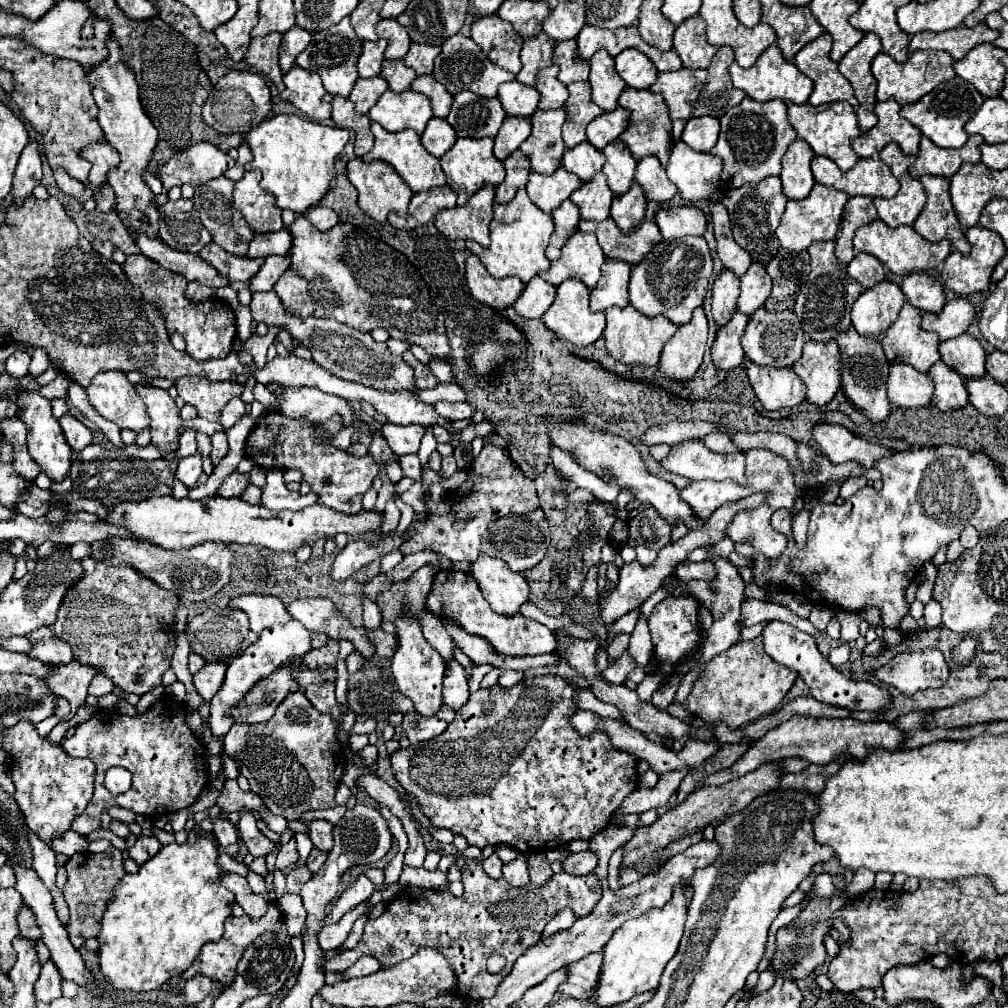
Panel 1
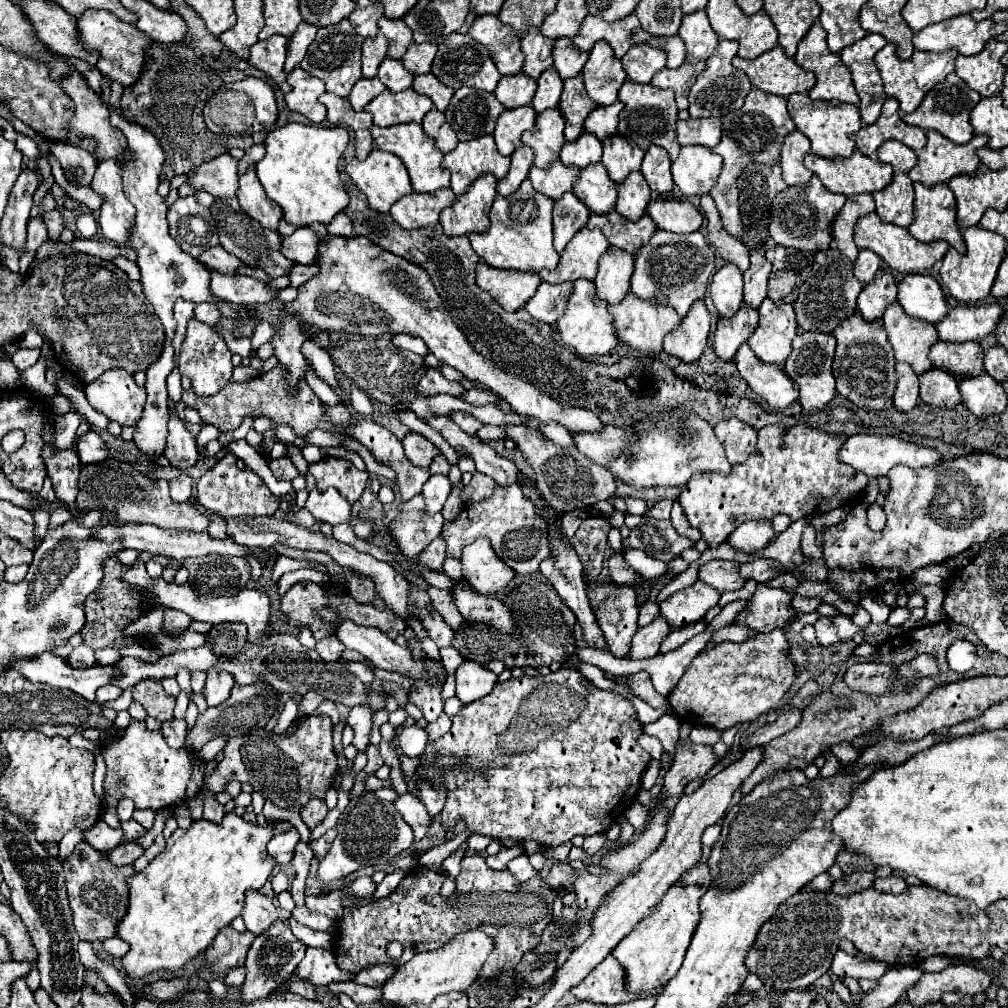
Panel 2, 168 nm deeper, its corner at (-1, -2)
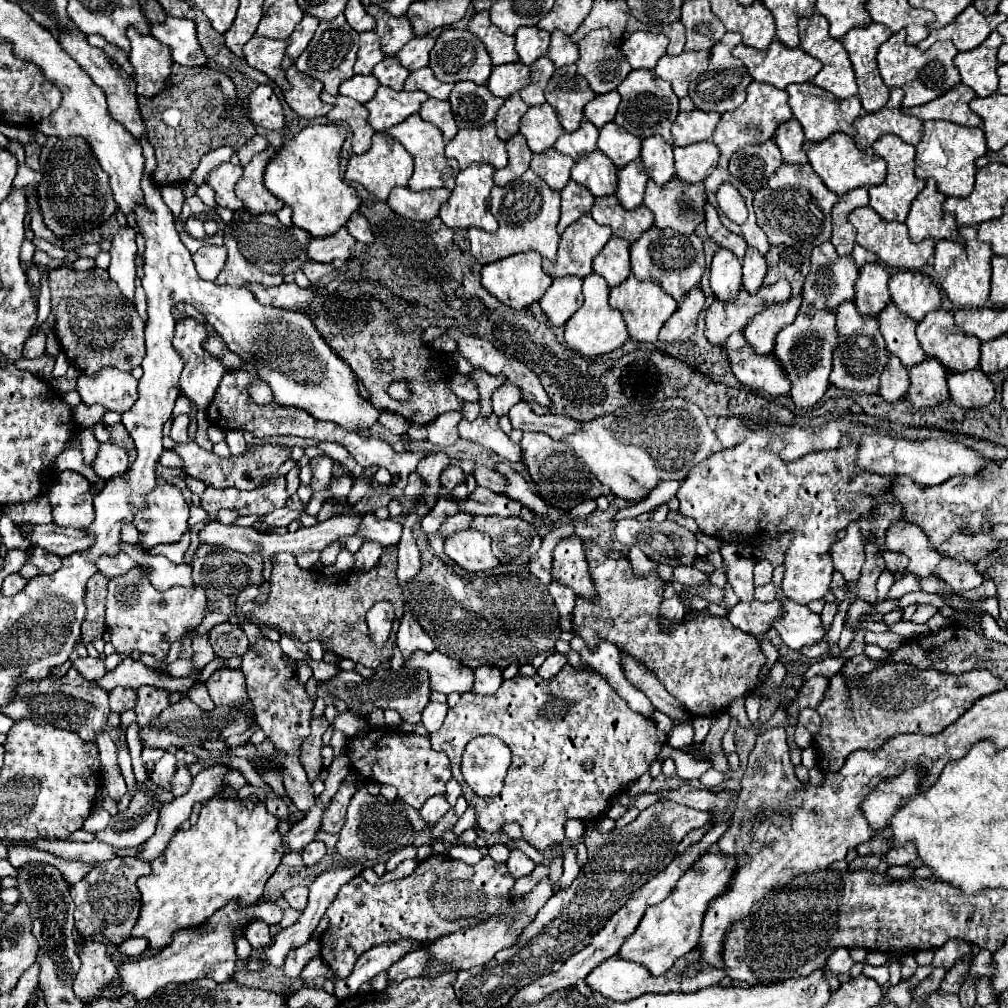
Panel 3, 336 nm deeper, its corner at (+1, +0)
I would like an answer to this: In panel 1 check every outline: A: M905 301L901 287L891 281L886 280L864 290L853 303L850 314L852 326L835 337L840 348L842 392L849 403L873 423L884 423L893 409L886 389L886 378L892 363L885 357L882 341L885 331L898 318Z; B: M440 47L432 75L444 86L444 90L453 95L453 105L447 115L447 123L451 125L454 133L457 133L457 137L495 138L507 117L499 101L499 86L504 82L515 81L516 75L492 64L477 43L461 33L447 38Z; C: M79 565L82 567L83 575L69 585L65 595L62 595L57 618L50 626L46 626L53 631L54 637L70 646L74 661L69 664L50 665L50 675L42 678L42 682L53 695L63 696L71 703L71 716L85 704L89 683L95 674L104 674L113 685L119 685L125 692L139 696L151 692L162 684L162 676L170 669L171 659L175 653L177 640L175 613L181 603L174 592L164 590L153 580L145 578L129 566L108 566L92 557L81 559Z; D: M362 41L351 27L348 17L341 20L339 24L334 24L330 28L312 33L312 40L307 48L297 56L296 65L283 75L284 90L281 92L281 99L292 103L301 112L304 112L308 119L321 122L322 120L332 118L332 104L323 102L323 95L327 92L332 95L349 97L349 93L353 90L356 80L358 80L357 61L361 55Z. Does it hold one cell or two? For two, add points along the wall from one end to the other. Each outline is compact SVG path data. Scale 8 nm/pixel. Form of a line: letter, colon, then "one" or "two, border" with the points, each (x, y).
A: two, border (852, 325), (861, 336), (870, 336), (881, 343)
B: two, border (453, 96), (458, 91), (467, 89), (483, 97), (497, 97)
C: two, border (74, 661), (78, 661), (83, 665), (90, 665), (97, 673)
D: two, border (296, 65), (315, 72), (320, 77), (326, 91)

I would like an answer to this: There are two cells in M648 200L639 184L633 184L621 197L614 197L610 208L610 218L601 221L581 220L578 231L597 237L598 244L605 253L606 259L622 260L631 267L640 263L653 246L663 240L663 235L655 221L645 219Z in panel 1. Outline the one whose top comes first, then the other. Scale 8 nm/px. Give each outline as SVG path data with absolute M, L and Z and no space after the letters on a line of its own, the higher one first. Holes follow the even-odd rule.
M633 184L621 197L614 197L610 208L610 218L615 221L623 234L638 230L645 219L648 200L639 184Z
M611 218L601 221L581 220L578 231L597 237L606 259L622 260L631 267L640 263L653 246L663 240L657 223L646 219L641 221L638 230L632 231L632 234L623 234Z

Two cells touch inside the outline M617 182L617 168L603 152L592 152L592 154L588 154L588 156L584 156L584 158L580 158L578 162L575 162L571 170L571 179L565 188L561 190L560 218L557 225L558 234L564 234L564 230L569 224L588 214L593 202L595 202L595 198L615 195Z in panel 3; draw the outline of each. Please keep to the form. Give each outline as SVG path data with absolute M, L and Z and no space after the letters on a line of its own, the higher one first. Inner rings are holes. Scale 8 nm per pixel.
M592 152L575 162L571 179L584 186L595 198L612 196L617 189L617 168L603 152Z
M570 179L565 188L561 190L560 218L557 225L558 234L564 234L564 230L569 224L588 214L593 202L595 202L595 196L592 196L584 186L580 186Z

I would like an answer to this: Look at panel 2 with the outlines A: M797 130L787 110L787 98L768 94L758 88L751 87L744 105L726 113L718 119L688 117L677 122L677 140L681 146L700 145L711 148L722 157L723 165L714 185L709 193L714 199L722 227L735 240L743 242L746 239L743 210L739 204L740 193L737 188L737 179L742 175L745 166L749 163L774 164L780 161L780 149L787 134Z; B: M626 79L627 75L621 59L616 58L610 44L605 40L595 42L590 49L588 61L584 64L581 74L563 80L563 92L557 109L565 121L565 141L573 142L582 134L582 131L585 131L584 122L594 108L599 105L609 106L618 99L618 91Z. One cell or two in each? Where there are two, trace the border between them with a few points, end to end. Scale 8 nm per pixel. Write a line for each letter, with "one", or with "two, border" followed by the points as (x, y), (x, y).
A: two, border (721, 119), (720, 138), (718, 143), (711, 149)
B: two, border (581, 74), (585, 92), (598, 105)

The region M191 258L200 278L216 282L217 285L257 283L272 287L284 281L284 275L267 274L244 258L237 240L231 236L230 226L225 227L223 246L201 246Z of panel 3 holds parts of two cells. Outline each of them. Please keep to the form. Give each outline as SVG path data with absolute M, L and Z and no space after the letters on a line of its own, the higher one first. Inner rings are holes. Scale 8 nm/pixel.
M230 226L225 227L224 247L227 249L227 259L222 271L213 280L217 285L243 286L245 284L257 283L264 286L278 286L284 281L282 274L267 274L248 262L240 252L237 240L231 236Z
M201 246L191 255L198 275L204 280L213 281L220 274L227 259L227 249L223 246Z

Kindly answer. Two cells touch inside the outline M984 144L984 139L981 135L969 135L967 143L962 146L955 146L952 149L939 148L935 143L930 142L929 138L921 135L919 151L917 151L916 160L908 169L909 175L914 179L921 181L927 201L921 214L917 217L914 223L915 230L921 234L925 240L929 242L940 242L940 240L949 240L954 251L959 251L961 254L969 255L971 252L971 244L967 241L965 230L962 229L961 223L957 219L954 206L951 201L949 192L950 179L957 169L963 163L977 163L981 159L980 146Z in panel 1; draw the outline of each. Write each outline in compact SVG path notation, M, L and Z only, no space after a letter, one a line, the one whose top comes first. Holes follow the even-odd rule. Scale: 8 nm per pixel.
M921 135L916 160L908 169L914 179L921 176L943 176L951 179L963 163L977 163L981 159L980 146L984 144L981 135L969 135L967 143L952 149L939 148L929 138Z
M926 175L921 181L927 201L914 223L915 230L929 242L949 240L954 251L969 255L971 244L967 241L965 230L957 219L949 192L950 179L943 176Z

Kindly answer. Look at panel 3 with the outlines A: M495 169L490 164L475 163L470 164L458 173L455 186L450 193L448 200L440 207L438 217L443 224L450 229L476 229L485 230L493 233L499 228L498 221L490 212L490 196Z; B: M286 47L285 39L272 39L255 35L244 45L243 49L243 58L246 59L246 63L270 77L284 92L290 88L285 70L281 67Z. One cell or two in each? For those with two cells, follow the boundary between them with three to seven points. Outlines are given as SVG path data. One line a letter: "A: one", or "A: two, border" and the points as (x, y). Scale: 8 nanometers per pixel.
A: one
B: one

